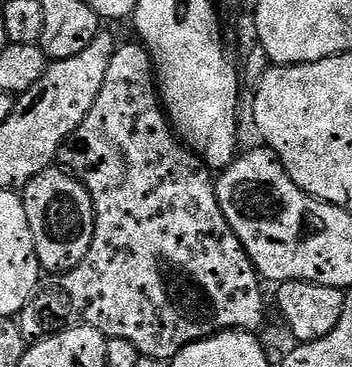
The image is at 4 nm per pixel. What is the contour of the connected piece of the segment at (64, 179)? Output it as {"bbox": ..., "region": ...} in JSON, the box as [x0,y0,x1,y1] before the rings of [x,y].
{"bbox":[22,168,96,274],"region":[[[49,168],[30,179],[22,188],[26,220],[30,220],[30,232],[34,236],[34,248],[41,271],[61,274],[74,268],[90,252],[94,240],[96,213],[90,192],[79,178],[67,169]]]}

